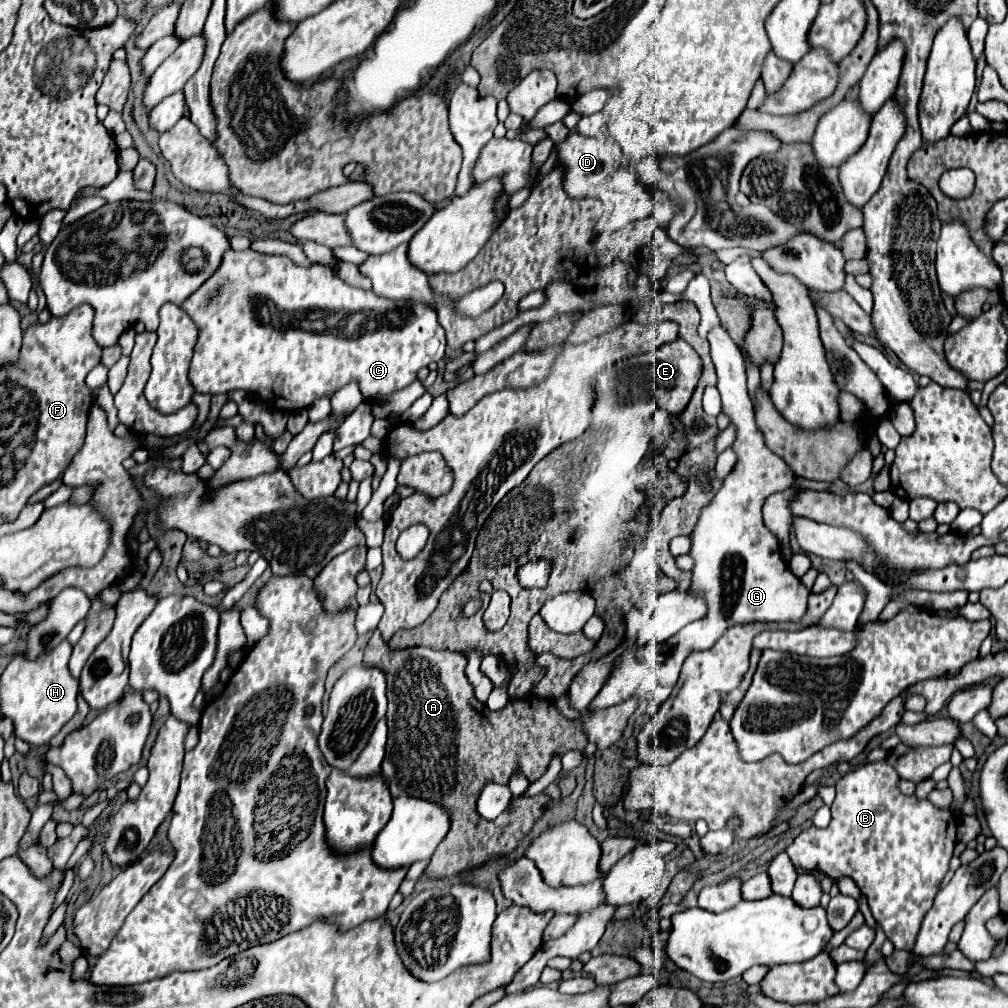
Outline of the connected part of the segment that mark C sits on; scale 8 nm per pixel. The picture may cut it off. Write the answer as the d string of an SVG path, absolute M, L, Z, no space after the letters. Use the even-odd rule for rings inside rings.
M229 250L223 256L221 268L197 290L193 292L181 308L193 316L199 326L199 340L195 346L195 358L191 362L189 378L195 386L195 392L229 392L229 390L247 390L255 392L271 408L307 408L323 396L335 394L349 382L357 382L365 400L371 402L383 400L385 396L407 388L417 380L417 372L429 362L439 362L445 354L445 330L437 320L437 312L409 300L389 300L373 294L373 290L353 288L347 282L341 282L333 268L327 264L311 264L309 268L293 264L285 256L261 254L257 256L265 264L265 274L251 276L249 264L255 260L255 252L235 252ZM363 316L369 322L357 332L349 330L349 336L343 330L333 332L313 332L307 330L317 318L355 318Z

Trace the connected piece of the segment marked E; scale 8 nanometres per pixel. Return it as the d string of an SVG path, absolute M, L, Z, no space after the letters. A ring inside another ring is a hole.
M677 338L669 344L659 346L657 350L649 350L645 354L625 360L625 368L617 378L619 384L615 386L617 404L625 406L629 400L641 402L647 398L655 398L659 408L667 410L673 416L679 416L683 408L689 404L689 398L693 396L699 376L701 376L699 354L683 338Z

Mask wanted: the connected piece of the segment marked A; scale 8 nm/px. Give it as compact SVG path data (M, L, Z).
M375 630L367 648L365 648L365 666L375 666L387 674L387 722L389 722L389 740L387 740L387 754L383 760L381 776L389 782L391 796L397 798L401 794L423 798L443 806L451 816L449 834L437 846L431 856L431 862L425 868L427 878L453 878L463 872L475 870L487 864L495 856L511 854L519 842L529 834L533 824L553 804L549 794L537 794L533 798L517 798L510 811L504 811L502 817L495 820L485 820L475 812L475 800L485 786L485 782L495 780L499 784L507 784L513 770L519 768L529 782L539 780L555 754L563 756L569 750L583 752L587 746L585 730L581 721L569 721L557 714L557 706L551 700L543 700L537 696L527 696L521 700L511 700L505 708L491 712L485 704L481 704L473 696L473 686L465 674L467 658L455 652L439 652L425 646L415 646L407 650L391 652L389 646L383 642L381 634Z

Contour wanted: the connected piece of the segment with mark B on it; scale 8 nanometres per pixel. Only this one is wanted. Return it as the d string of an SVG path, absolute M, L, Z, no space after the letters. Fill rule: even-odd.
M885 760L875 764L863 764L857 770L847 772L835 784L837 798L831 806L831 824L827 828L811 826L809 830L803 830L787 848L787 854L797 868L819 868L833 880L839 880L841 876L851 876L859 890L867 896L875 920L883 926L887 938L895 944L895 948L913 950L923 916L933 906L937 884L949 870L949 860L957 842L957 818L949 810L933 806L929 800L901 794L897 788L897 780L899 776L895 768L889 766Z

